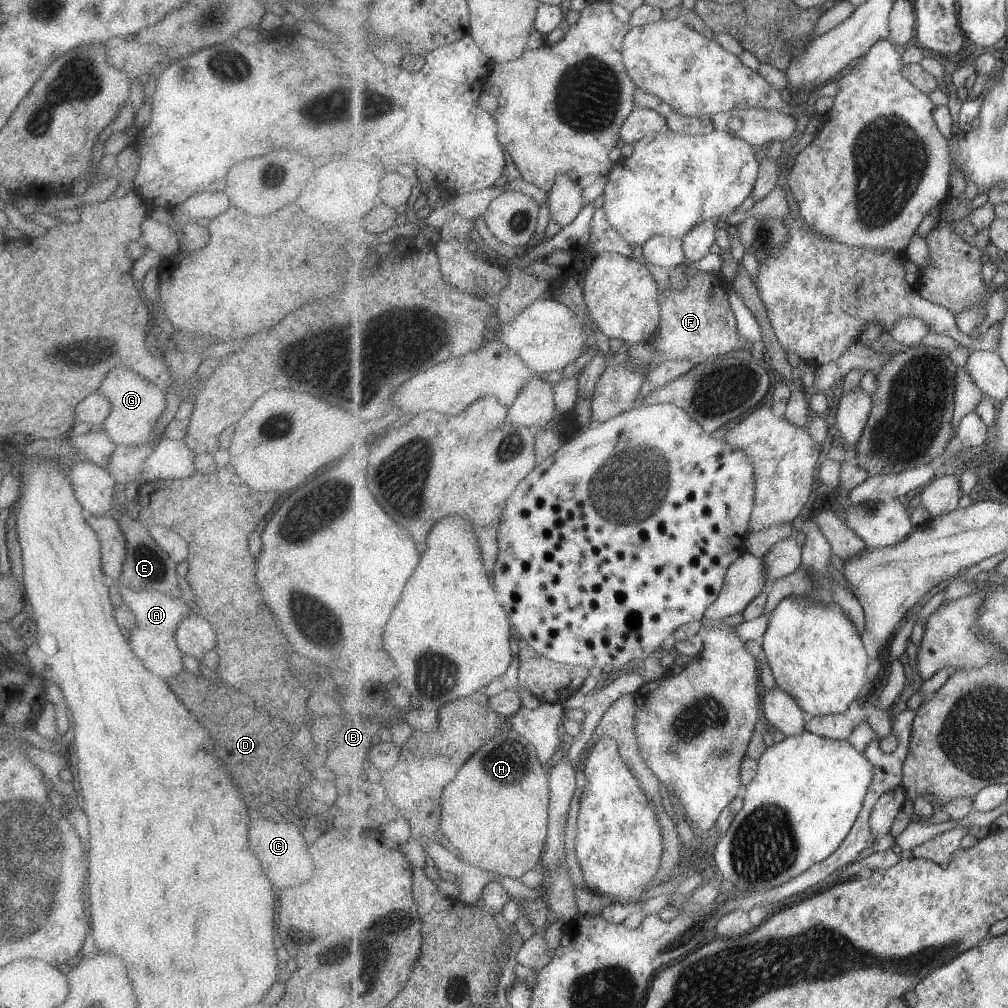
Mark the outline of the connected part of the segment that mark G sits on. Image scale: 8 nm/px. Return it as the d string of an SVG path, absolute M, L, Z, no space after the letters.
M121 365L110 368L105 373L96 392L108 398L110 413L100 428L110 436L116 446L133 446L153 438L151 429L165 408L165 393L156 384L129 367Z

